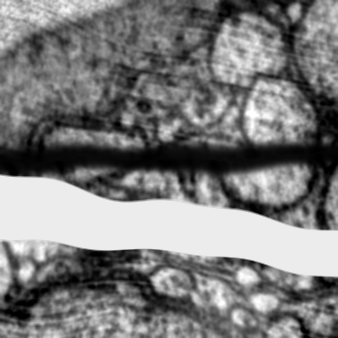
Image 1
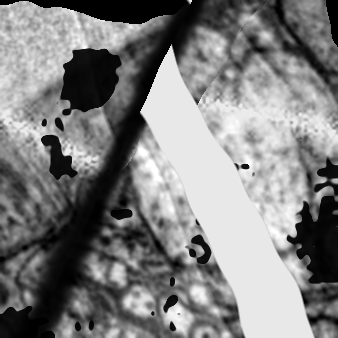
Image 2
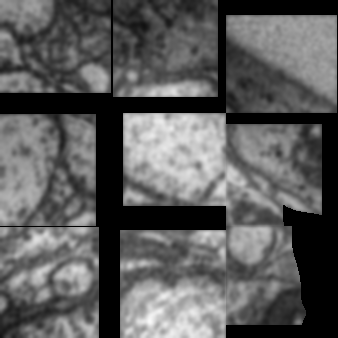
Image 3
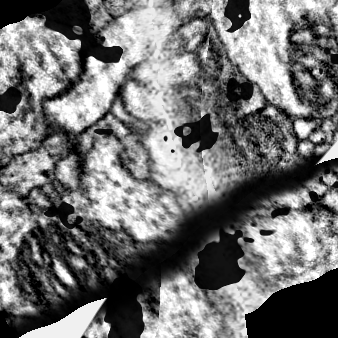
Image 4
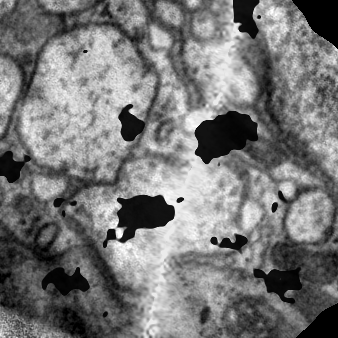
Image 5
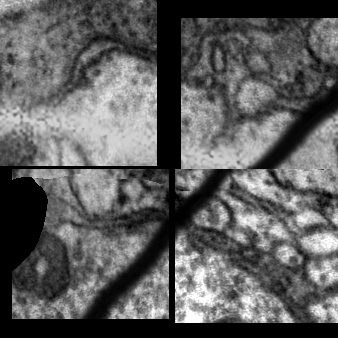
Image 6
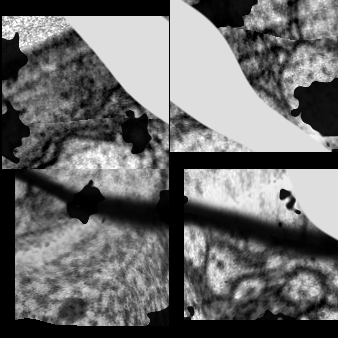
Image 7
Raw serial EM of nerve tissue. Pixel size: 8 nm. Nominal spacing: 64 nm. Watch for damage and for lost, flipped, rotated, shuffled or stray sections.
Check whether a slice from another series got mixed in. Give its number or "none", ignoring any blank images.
4

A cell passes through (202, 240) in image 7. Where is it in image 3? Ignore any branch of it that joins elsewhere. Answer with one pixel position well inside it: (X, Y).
(73, 279)

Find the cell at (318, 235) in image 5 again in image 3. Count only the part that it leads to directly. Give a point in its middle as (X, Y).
(248, 238)

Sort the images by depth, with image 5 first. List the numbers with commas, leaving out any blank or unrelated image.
5, 6, 3, 1, 7, 2

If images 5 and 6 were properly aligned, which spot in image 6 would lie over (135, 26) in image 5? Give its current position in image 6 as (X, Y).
(335, 208)

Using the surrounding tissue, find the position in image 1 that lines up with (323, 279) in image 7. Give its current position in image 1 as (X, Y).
(310, 329)

